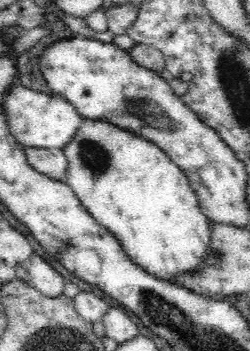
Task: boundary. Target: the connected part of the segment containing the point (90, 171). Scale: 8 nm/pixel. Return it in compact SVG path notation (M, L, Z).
M82 118L78 132L62 150L68 159L64 182L76 193L82 206L119 240L134 264L158 280L176 284L176 276L194 272L208 256L212 221L200 210L200 201L188 177L158 146L109 122Z

